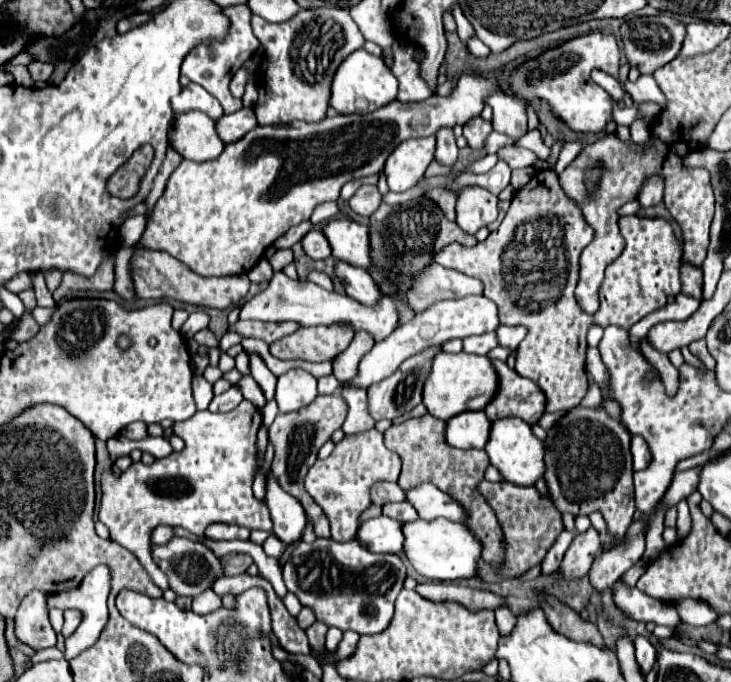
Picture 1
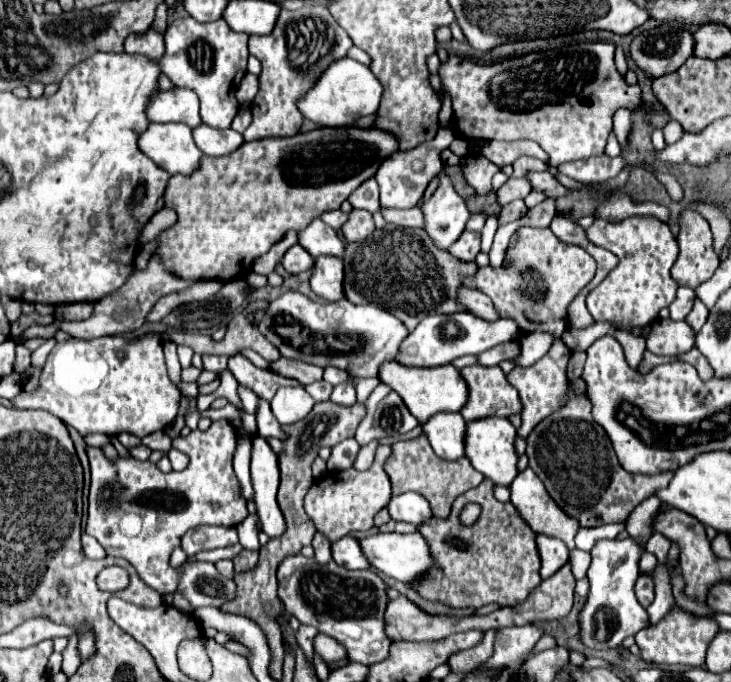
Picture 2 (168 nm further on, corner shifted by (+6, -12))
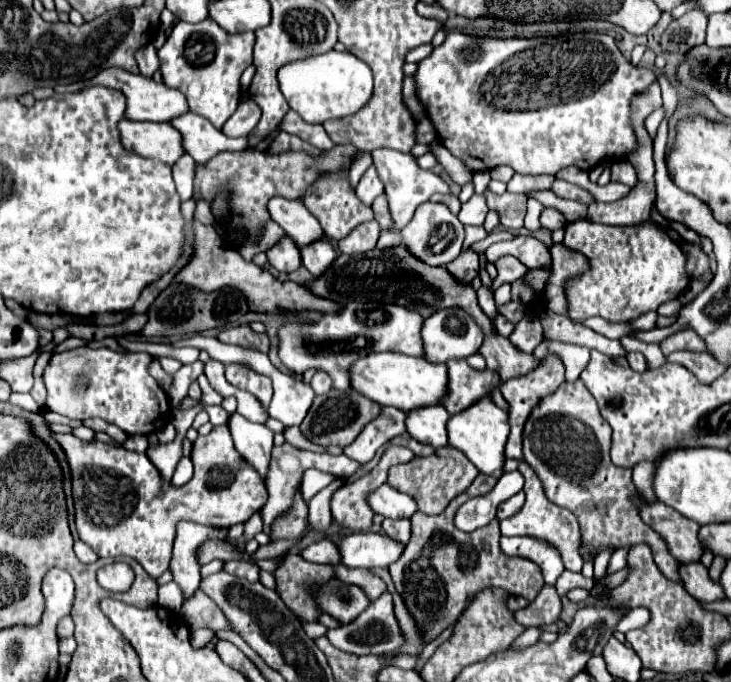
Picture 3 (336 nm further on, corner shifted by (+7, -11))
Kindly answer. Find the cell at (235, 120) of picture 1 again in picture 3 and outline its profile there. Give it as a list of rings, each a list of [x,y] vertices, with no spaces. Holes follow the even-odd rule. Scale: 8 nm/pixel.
[[[185,113],[173,119],[171,125],[183,135],[183,147],[195,159],[195,163],[205,163],[219,151],[241,151],[243,147],[247,147],[245,137],[231,139],[195,113]]]

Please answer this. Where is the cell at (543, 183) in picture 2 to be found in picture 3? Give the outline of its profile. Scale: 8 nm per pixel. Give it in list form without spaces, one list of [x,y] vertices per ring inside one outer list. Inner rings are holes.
[[[555,181],[551,191],[557,195],[557,197],[563,197],[563,199],[573,199],[573,201],[579,201],[579,203],[593,203],[593,195],[573,183],[567,183],[567,181]]]

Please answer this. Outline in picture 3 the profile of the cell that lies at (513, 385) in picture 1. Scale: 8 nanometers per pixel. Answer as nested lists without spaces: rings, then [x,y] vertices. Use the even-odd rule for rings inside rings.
[[[451,359],[449,367],[449,393],[441,401],[445,409],[455,415],[475,405],[483,397],[491,397],[491,391],[499,387],[501,379],[495,371],[477,371],[465,363],[465,359]]]

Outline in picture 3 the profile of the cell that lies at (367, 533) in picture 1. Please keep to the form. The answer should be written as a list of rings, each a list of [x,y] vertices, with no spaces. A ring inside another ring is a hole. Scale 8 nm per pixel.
[[[321,539],[301,553],[307,561],[311,563],[327,563],[327,565],[337,565],[339,563],[339,547],[331,539]]]

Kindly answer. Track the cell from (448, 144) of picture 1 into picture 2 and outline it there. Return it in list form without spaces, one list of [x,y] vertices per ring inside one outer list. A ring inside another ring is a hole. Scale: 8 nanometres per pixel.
[[[440,172],[438,180],[438,190],[420,206],[420,210],[424,214],[424,230],[434,246],[448,250],[448,246],[452,246],[464,232],[470,210],[466,202],[454,192],[450,178],[444,172]]]

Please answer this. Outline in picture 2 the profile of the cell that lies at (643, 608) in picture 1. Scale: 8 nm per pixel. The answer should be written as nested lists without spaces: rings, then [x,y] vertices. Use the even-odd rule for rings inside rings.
[[[626,538],[622,542],[618,540],[600,540],[592,548],[592,564],[588,568],[588,582],[590,592],[588,600],[578,614],[580,624],[580,640],[586,648],[592,650],[610,650],[622,644],[626,636],[634,636],[638,630],[648,626],[648,614],[640,606],[634,594],[634,584],[638,574],[638,560],[640,560],[642,548],[636,550],[634,540]]]

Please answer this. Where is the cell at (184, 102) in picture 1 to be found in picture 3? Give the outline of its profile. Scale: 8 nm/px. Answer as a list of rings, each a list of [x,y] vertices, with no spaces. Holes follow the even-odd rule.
[[[111,67],[111,69],[105,69],[101,71],[95,79],[91,81],[85,81],[85,83],[73,83],[73,85],[59,85],[55,87],[55,91],[63,93],[63,91],[79,91],[83,85],[105,85],[105,87],[111,87],[111,89],[119,89],[125,97],[127,97],[127,111],[125,111],[125,117],[131,119],[131,121],[171,121],[179,115],[185,115],[189,113],[189,107],[187,107],[187,99],[183,93],[167,87],[165,83],[157,83],[153,81],[151,77],[145,77],[141,73],[127,73],[119,67]]]

